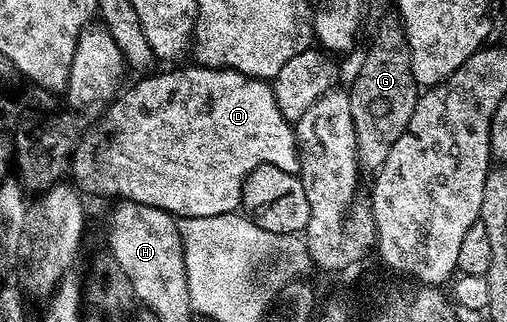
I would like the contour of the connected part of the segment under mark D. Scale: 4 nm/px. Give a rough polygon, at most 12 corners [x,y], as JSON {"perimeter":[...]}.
{"perimeter":[[139,78],[78,139],[80,193],[174,218],[298,173],[270,83]]}

